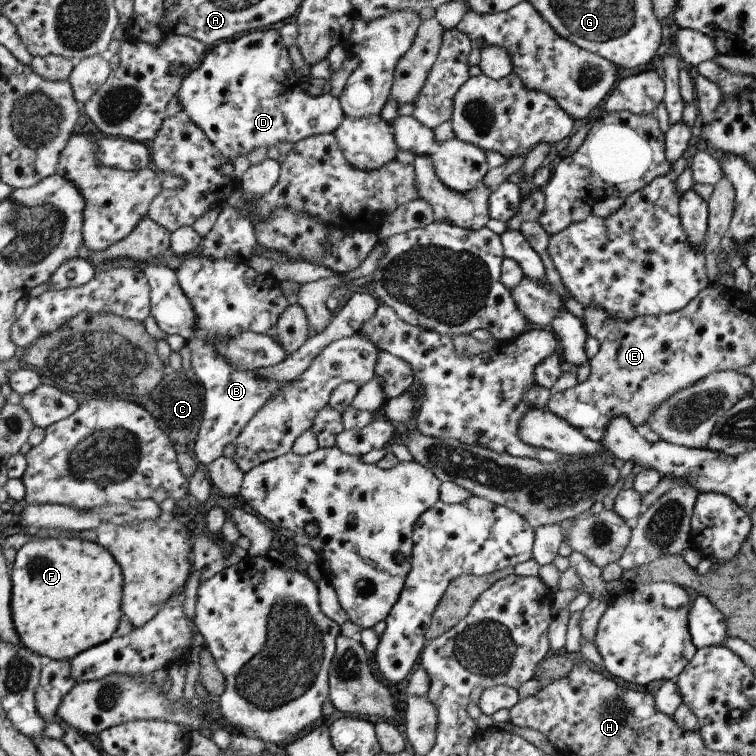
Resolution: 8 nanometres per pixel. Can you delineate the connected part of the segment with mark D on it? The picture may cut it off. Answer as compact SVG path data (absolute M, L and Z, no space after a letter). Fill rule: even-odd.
M273 28L250 31L210 48L202 63L182 80L178 100L183 110L207 133L229 162L260 146L275 147L284 140L295 144L311 135L334 133L346 118L340 97L325 93L313 98L303 90L303 84L299 84L299 78L293 74L289 50L280 32Z

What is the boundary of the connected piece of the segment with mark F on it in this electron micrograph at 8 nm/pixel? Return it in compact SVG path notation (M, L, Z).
M35 537L17 552L12 568L12 609L22 644L55 661L70 661L117 636L123 618L124 572L113 553L98 542L79 538Z

